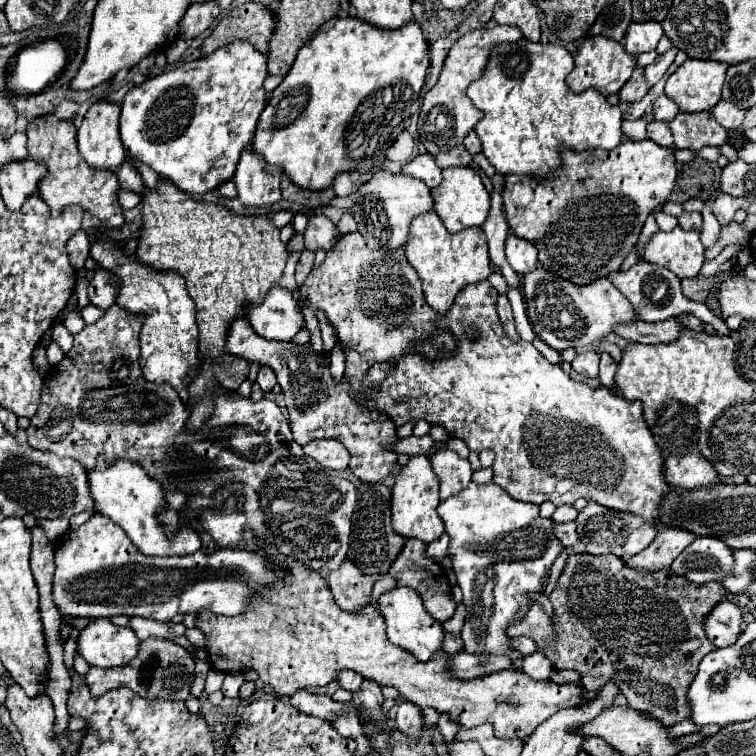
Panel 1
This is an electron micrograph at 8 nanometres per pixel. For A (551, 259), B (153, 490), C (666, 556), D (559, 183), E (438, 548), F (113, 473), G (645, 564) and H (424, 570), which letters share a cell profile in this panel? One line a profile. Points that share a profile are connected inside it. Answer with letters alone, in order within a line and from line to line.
A D
B F
C G
E
H

